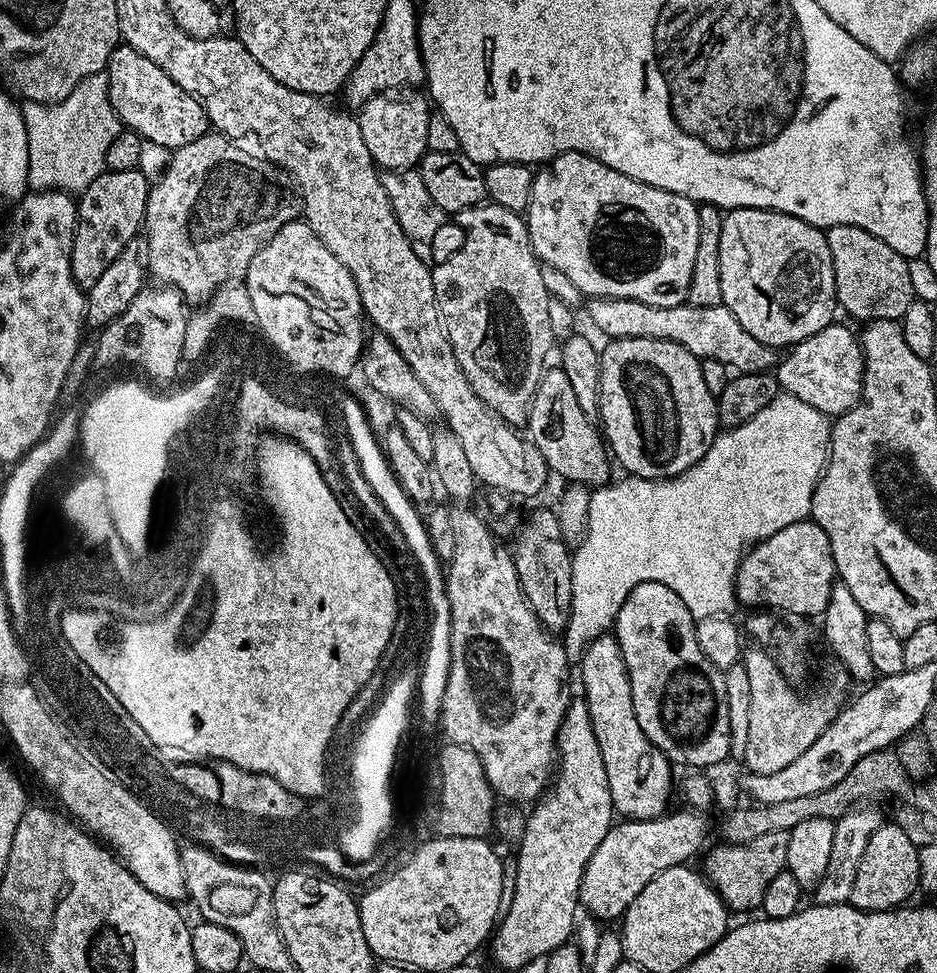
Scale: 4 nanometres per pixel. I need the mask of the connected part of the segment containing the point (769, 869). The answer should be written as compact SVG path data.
M775 832L774 834L762 834L761 837L754 838L745 844L729 844L720 842L717 848L707 849L708 857L704 860L703 875L707 876L709 884L716 889L716 893L724 899L724 905L733 913L736 912L756 912L762 902L762 897L766 895L766 886L770 886L779 872L787 869L786 846L788 845L787 832Z

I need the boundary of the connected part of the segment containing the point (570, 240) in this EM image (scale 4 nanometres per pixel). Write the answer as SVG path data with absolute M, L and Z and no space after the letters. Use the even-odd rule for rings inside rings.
M564 152L535 173L526 223L537 257L562 270L585 297L630 298L646 302L646 306L678 306L688 299L694 254L698 254L699 213L699 207L685 196L638 182L592 156Z

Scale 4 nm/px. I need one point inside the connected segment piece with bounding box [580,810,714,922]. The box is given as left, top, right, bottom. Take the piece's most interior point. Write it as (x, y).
(634, 852)

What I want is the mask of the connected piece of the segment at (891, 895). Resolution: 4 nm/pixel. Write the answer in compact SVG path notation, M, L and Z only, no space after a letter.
M895 822L881 824L878 830L874 830L874 834L870 834L870 842L866 842L866 850L862 853L862 860L858 862L858 870L848 903L863 912L885 912L891 908L907 905L911 901L908 899L918 892L919 888L920 849L914 842L910 842L910 837L906 835L906 830L902 830L902 826L898 826Z

